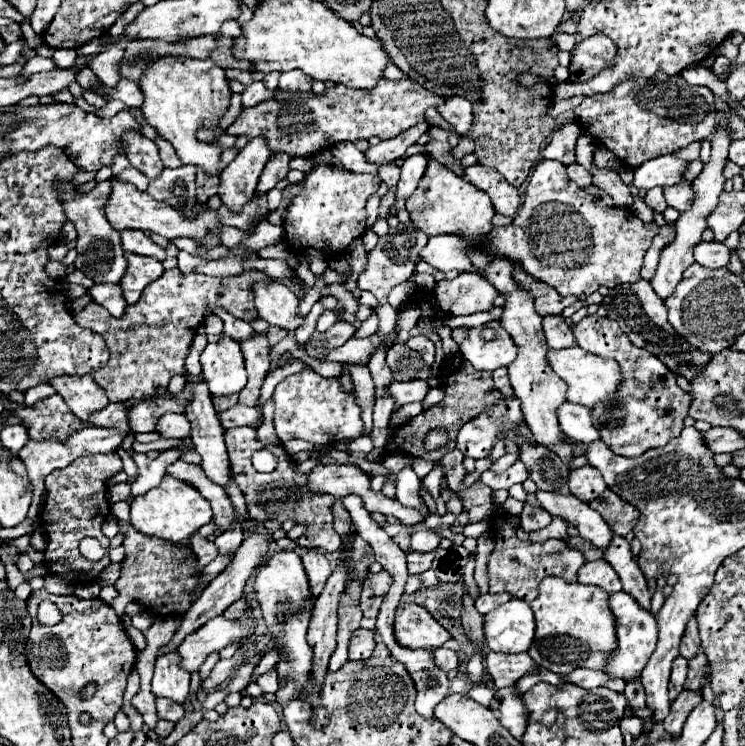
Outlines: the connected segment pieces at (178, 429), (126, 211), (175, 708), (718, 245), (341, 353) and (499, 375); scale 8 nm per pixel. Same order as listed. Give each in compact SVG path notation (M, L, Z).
M167 414L159 418L159 428L165 438L187 438L191 436L191 422L185 414Z
M113 180L113 188L111 188L111 194L107 200L107 220L117 230L125 230L125 228L143 230L143 232L149 230L149 232L161 234L169 240L191 238L191 240L203 242L207 236L219 236L221 234L221 222L217 218L217 210L213 210L213 208L201 208L201 210L191 208L191 216L185 216L181 210L177 210L169 204L163 204L159 200L153 200L147 192L139 192L135 186L125 184L125 182L117 182L117 180Z
M157 698L157 714L159 714L159 718L177 722L177 720L183 718L185 708L183 708L183 704L173 702L173 700L169 700L169 698Z
M699 242L693 248L695 262L707 268L721 268L727 266L729 248L723 242Z
M375 334L363 340L347 340L343 346L331 350L325 358L321 358L323 362L341 362L341 364L367 364L367 360L371 358L371 348L375 348Z
M497 368L493 372L493 380L495 380L495 388L503 394L503 396L513 396L513 388L509 384L509 378L507 378L507 368Z

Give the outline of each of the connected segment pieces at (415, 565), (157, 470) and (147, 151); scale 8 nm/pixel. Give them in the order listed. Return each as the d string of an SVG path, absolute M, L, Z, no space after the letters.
M431 550L431 552L409 552L409 554L407 554L409 572L411 572L411 574L419 574L419 572L429 570L433 558L435 558L435 550Z
M175 448L175 450L163 450L155 460L151 460L147 465L139 466L137 478L131 484L133 496L145 494L147 490L155 488L161 484L163 476L167 474L167 466L173 464L185 448Z
M129 130L121 136L121 146L123 146L125 156L131 162L131 166L135 166L147 178L159 176L159 172L163 170L163 162L159 158L157 144L153 140L145 138L137 130Z

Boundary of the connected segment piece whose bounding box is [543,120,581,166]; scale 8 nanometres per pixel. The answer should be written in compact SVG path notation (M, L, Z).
M577 122L563 124L549 140L549 144L543 150L543 156L549 160L557 160L561 164L573 164L575 162L575 142L581 134L581 128Z

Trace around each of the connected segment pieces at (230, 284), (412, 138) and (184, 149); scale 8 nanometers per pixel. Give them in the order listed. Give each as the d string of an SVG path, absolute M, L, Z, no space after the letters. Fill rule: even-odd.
M171 268L143 290L139 302L129 306L123 318L113 318L107 308L97 302L89 302L73 318L79 326L99 332L111 352L109 362L95 372L93 380L107 392L109 402L165 396L167 384L173 376L181 374L183 378L191 378L185 370L185 358L189 356L197 330L205 324L213 310L223 308L249 324L259 320L251 284L263 280L271 278L257 270L245 270L239 276L211 278L205 274L183 274L179 268Z
M419 122L419 124L415 124L413 128L409 128L409 130L399 134L399 136L391 138L391 140L383 140L377 146L371 146L365 152L367 162L385 164L385 162L393 162L393 160L403 158L405 150L415 144L425 130L427 130L427 122Z
M159 58L147 72L143 72L139 86L145 94L145 102L141 106L145 120L163 136L167 138L179 160L183 164L193 164L201 168L203 172L209 172L211 176L219 176L219 164L221 164L221 152L223 148L219 146L217 138L225 132L219 122L229 110L229 84L223 74L223 68L213 64L211 60L201 62L201 60L175 60L175 58ZM191 66L213 66L205 72L193 72ZM201 128L211 128L215 130L215 140L213 142L201 142L197 140L197 132Z

